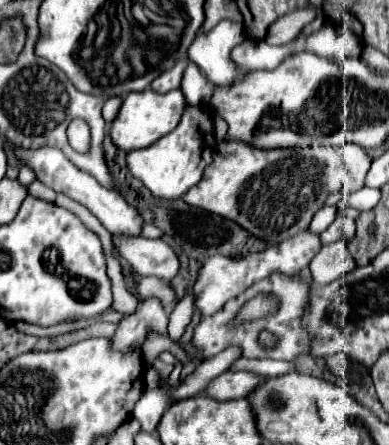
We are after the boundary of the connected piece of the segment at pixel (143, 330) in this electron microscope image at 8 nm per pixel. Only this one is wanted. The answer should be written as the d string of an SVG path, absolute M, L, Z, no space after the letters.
M150 299L142 303L134 315L128 315L128 319L124 319L118 325L118 331L112 339L112 347L120 351L128 347L140 347L150 329L164 335L166 327L168 327L168 313L164 311L164 307L160 307L160 303L156 303L156 299Z

